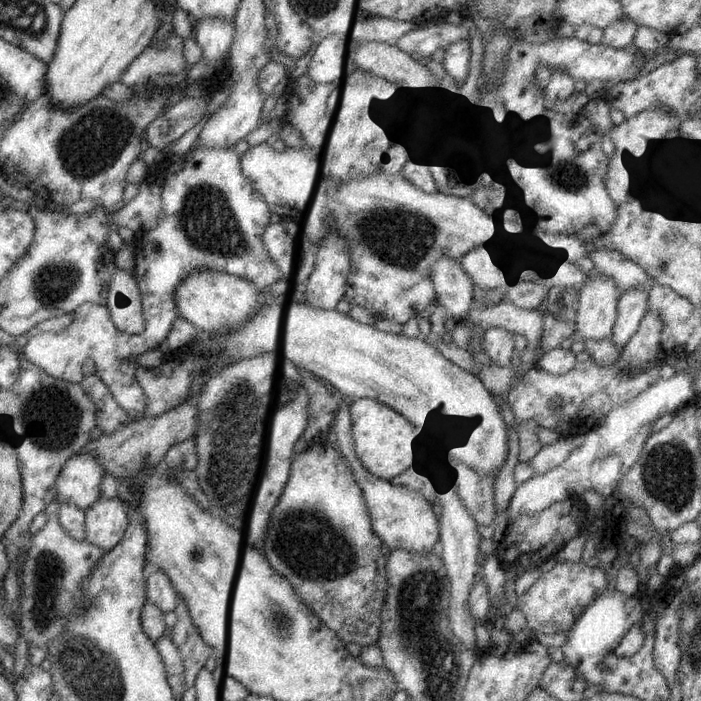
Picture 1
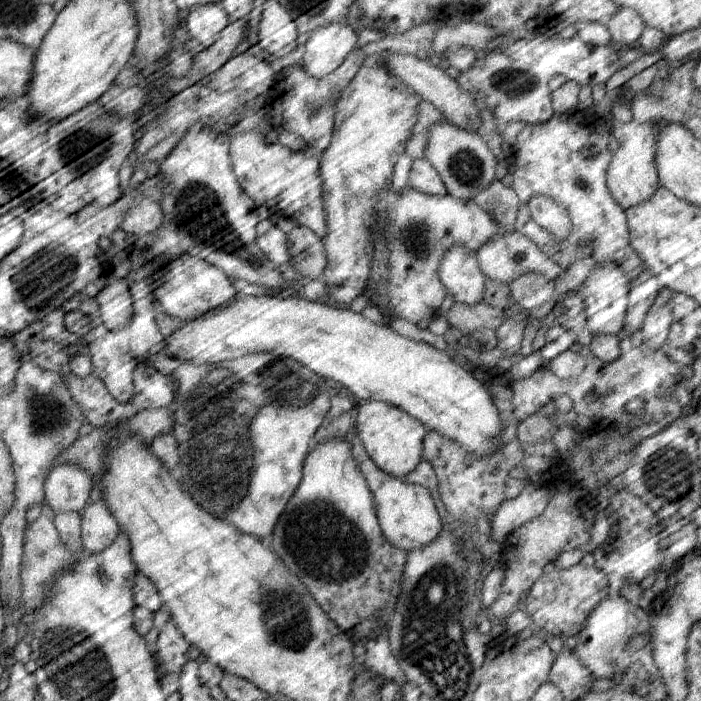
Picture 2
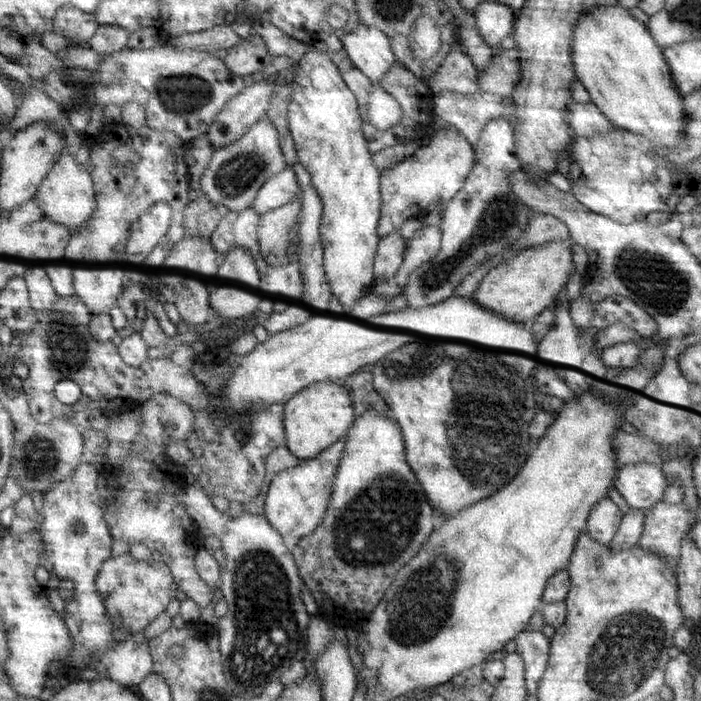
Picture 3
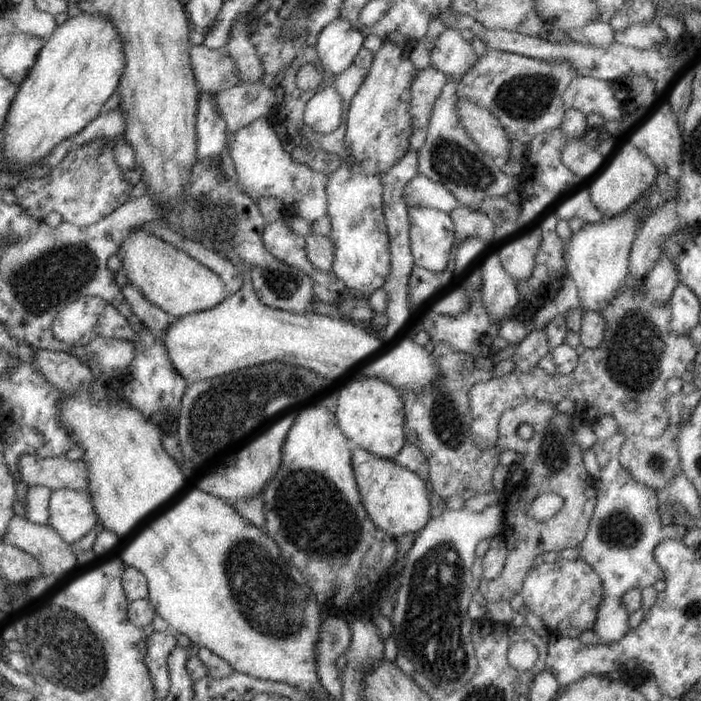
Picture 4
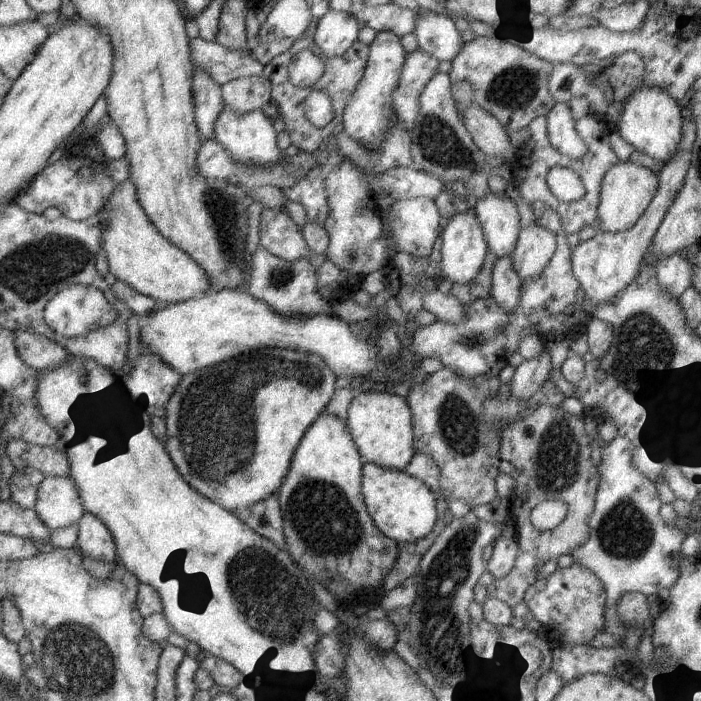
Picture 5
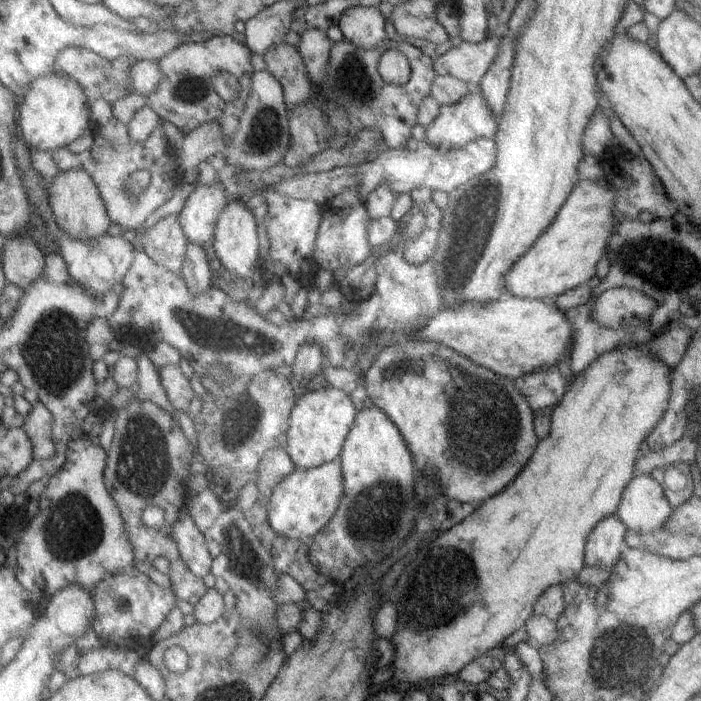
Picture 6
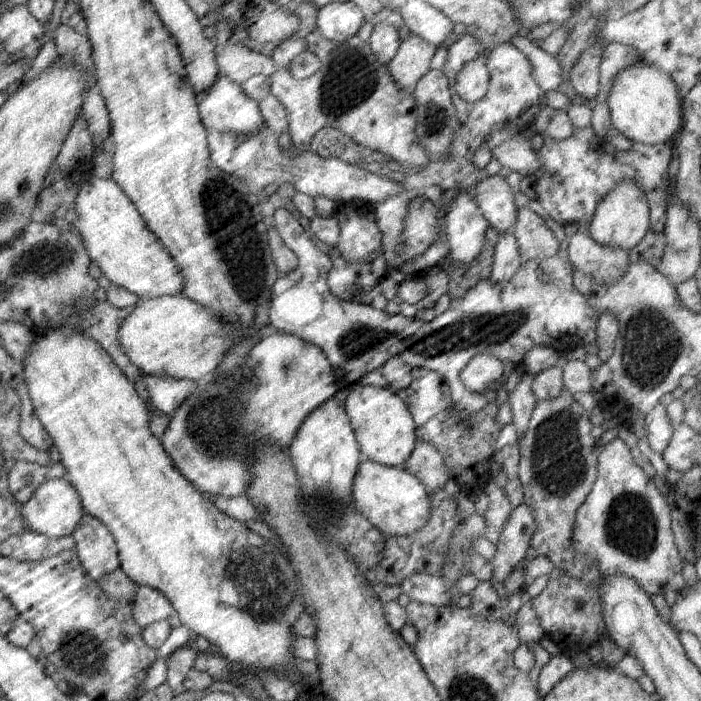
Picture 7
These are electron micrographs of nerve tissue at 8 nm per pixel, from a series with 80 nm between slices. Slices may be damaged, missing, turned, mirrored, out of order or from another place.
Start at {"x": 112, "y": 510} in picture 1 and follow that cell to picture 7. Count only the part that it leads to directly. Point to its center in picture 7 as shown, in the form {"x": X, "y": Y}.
{"x": 95, "y": 547}

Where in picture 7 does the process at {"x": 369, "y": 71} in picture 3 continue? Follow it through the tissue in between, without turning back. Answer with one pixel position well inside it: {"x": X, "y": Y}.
{"x": 341, "y": 19}

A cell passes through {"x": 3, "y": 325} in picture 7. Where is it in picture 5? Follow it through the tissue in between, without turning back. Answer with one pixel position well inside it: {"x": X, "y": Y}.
{"x": 41, "y": 354}

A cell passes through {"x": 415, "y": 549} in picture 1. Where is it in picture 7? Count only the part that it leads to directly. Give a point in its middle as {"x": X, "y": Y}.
{"x": 391, "y": 499}

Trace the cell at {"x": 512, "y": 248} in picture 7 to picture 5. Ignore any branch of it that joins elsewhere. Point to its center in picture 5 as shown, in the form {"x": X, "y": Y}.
{"x": 506, "y": 285}

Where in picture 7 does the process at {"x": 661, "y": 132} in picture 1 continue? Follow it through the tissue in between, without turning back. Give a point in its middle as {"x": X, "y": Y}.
{"x": 621, "y": 220}

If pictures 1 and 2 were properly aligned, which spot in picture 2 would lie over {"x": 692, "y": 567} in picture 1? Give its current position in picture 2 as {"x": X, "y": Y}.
{"x": 695, "y": 568}

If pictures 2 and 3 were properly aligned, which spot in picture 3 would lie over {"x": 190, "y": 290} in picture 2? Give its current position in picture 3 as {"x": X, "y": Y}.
{"x": 509, "y": 297}

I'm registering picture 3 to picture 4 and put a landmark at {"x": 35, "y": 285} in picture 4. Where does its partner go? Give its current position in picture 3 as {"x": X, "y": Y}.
{"x": 672, "y": 283}

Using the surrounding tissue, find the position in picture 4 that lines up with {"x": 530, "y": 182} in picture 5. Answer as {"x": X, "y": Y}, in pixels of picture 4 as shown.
{"x": 542, "y": 196}

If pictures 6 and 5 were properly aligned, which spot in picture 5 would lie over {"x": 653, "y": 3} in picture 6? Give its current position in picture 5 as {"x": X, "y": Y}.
{"x": 47, "y": 3}

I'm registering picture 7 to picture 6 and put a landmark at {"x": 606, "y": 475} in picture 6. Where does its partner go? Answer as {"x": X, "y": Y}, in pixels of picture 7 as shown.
{"x": 94, "y": 475}

